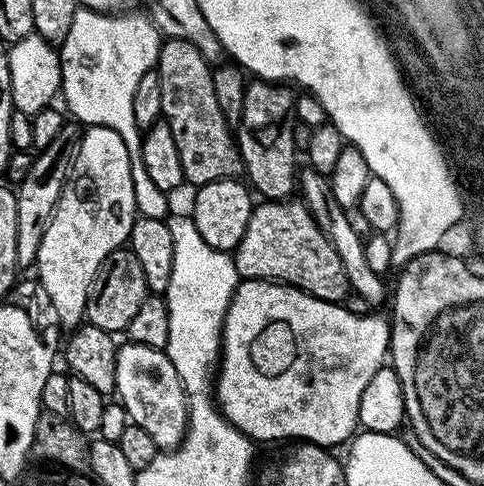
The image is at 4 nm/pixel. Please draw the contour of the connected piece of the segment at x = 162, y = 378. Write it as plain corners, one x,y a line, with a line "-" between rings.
133,343
123,344
116,359
116,397
126,408
126,416
133,424
144,427
158,445
159,450
169,451
184,439
188,415
186,392
176,367
161,349

